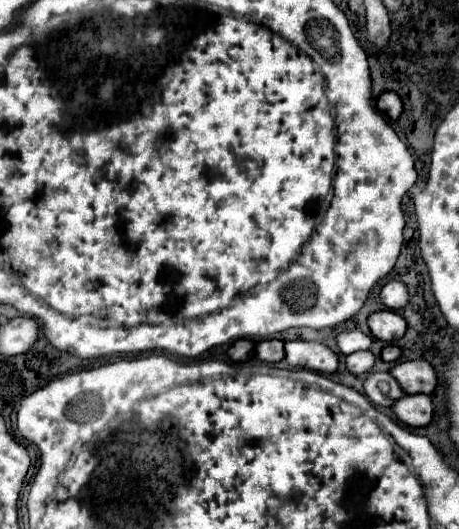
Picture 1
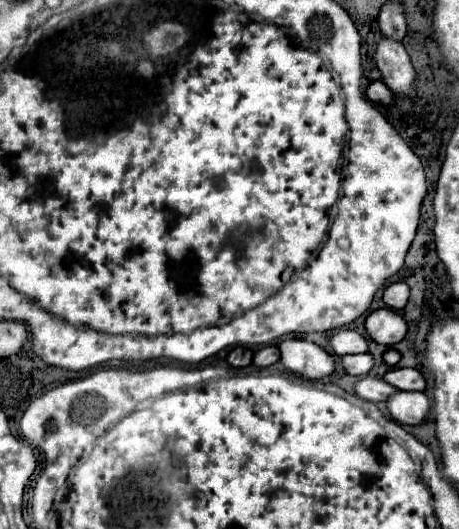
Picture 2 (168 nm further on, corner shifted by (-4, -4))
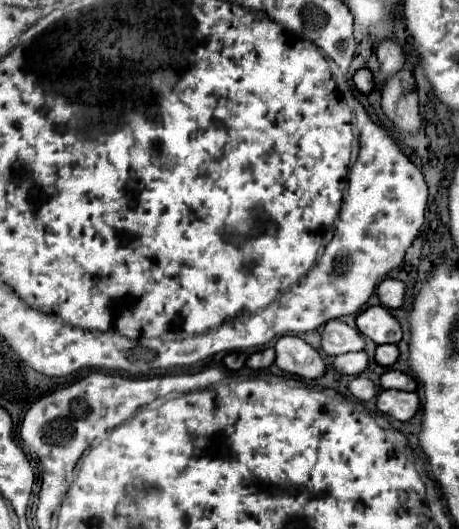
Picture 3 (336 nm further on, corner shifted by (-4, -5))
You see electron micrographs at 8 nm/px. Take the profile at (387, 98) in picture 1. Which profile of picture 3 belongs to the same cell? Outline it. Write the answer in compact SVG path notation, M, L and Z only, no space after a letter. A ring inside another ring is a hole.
M359 70L359 72L353 76L353 80L355 80L357 90L359 90L359 92L363 92L363 94L371 94L371 92L373 92L373 88L375 88L373 74L371 74L369 70Z

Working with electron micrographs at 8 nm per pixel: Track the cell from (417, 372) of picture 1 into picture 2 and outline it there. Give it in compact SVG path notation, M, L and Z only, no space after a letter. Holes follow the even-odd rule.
M389 369L383 379L401 391L425 391L425 379L417 369Z

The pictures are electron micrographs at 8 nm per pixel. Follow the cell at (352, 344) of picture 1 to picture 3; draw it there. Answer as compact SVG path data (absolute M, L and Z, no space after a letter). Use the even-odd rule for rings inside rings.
M331 320L323 328L321 346L329 356L339 356L339 354L363 350L365 342L363 342L363 336L355 328L347 326L341 320Z

